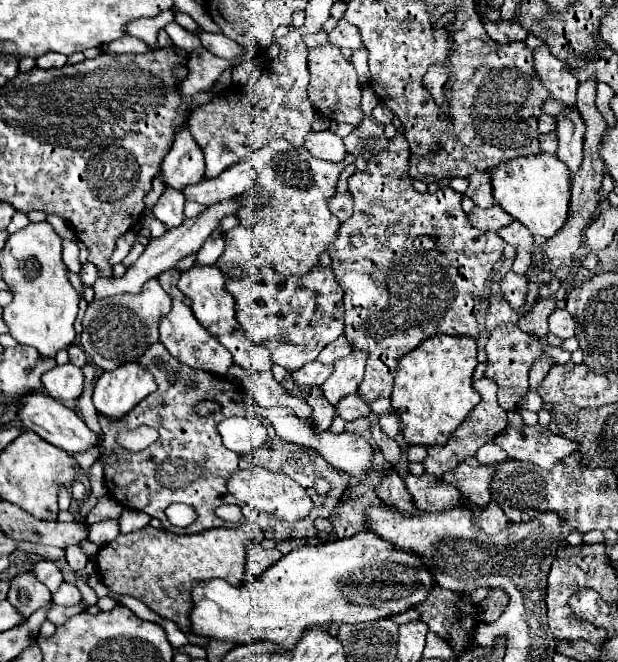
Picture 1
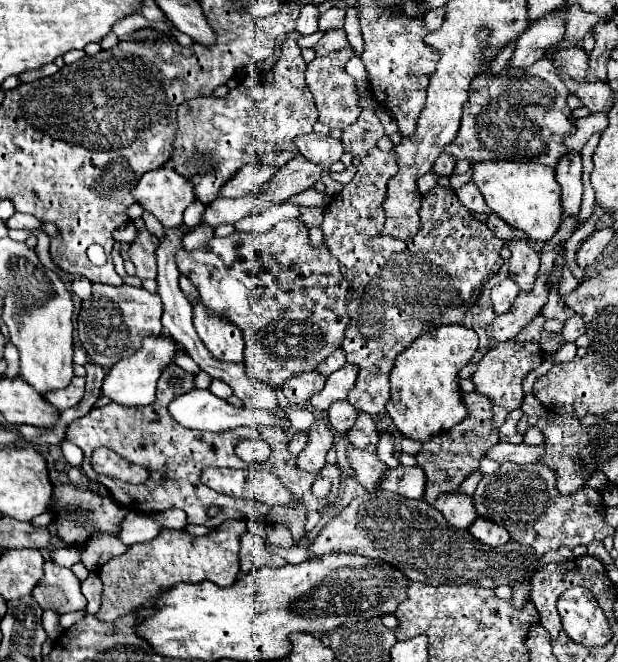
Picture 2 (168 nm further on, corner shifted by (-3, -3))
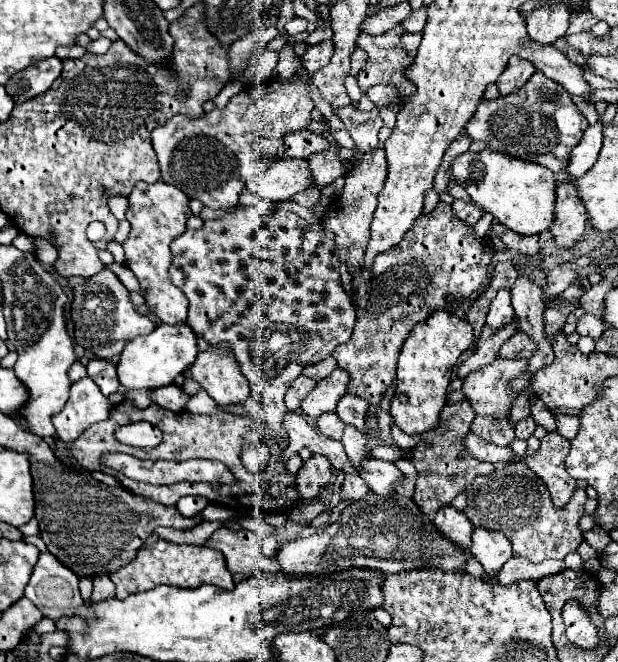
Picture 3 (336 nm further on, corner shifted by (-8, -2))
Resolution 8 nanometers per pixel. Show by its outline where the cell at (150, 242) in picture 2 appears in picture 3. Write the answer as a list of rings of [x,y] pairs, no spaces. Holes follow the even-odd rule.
[[[136,182],[134,190],[128,196],[128,210],[126,220],[130,222],[132,230],[130,236],[122,242],[124,246],[124,264],[134,272],[140,282],[140,294],[146,300],[146,306],[152,314],[164,324],[180,324],[186,322],[188,300],[184,298],[182,290],[172,286],[168,278],[168,268],[172,264],[170,242],[186,230],[186,220],[192,216],[188,208],[188,198],[184,192],[176,190],[176,186],[156,182]]]

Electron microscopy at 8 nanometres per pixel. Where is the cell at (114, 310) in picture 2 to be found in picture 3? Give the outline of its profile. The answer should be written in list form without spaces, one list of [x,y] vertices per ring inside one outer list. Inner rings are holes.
[[[108,268],[100,274],[94,274],[92,278],[86,278],[86,282],[74,286],[72,292],[74,300],[70,304],[70,318],[74,322],[74,338],[84,350],[98,358],[116,358],[132,338],[150,334],[156,328],[150,318],[134,310],[128,290]]]

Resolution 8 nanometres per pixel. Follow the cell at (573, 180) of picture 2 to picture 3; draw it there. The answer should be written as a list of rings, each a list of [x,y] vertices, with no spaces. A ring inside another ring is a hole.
[[[562,182],[556,188],[556,206],[554,206],[554,220],[548,228],[556,246],[560,248],[574,248],[584,234],[586,218],[584,206],[576,198],[574,182]]]

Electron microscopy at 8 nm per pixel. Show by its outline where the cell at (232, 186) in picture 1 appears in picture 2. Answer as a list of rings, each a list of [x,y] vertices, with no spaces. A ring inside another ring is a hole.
[[[245,165],[243,169],[239,169],[233,179],[229,179],[221,191],[219,197],[243,197],[249,195],[251,191],[257,191],[257,187],[261,187],[277,169],[275,167],[267,167],[267,165]]]

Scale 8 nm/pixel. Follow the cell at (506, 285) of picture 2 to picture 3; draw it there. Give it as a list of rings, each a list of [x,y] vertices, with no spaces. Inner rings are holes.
[[[500,290],[500,294],[490,304],[490,310],[488,310],[488,316],[486,316],[486,326],[490,326],[492,330],[500,330],[510,322],[512,322],[510,290]]]

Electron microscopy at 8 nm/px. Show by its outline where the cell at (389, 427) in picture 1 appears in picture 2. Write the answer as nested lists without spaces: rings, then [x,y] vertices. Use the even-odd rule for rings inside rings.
[[[383,429],[381,431],[381,441],[377,445],[377,453],[379,453],[379,459],[389,469],[399,467],[399,459],[397,459],[397,451],[395,451],[395,435],[389,429]]]

